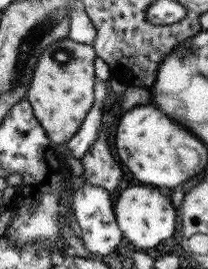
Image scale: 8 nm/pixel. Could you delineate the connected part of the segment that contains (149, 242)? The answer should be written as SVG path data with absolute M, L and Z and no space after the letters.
M149 185L133 186L117 194L114 214L122 236L137 249L152 249L171 238L177 230L177 212L170 196Z

